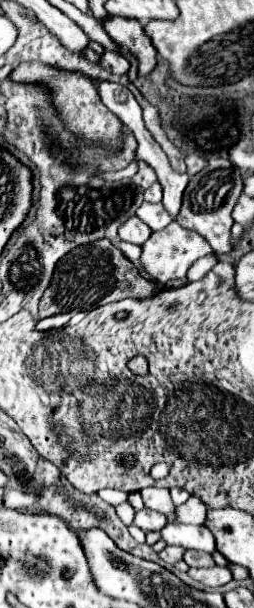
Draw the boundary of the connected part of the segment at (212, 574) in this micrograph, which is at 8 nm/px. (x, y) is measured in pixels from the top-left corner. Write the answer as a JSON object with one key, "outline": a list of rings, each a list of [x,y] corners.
{"outline":[[[217,565],[211,567],[211,569],[189,569],[187,573],[195,581],[199,581],[199,583],[203,583],[207,587],[213,587],[213,589],[217,589],[217,587],[221,587],[221,585],[225,585],[225,583],[229,583],[233,579],[233,575],[231,575],[231,571],[227,567],[217,567]]]}

